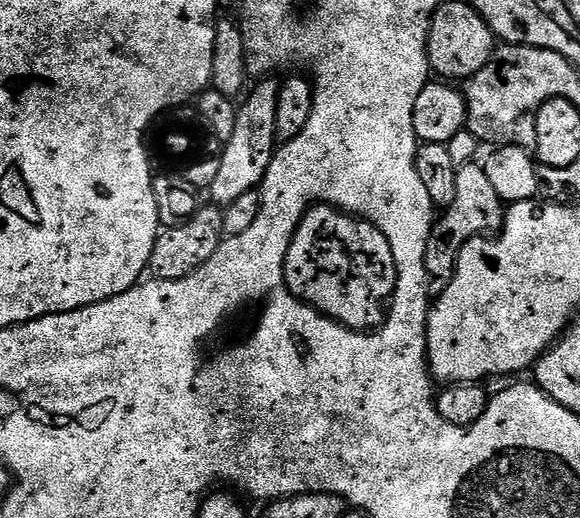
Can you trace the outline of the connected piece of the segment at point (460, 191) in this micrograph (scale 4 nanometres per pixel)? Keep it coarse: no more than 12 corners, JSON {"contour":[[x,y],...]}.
{"contour":[[479,162],[456,168],[454,199],[426,245],[433,292],[471,239],[504,226],[501,188]]}

